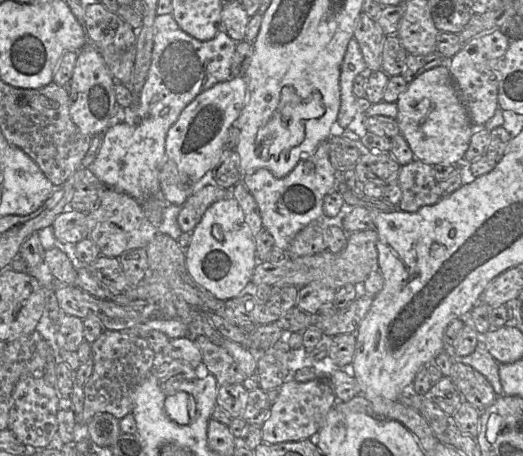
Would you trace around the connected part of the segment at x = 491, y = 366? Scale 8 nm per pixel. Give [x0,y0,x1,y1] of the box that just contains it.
[453,342,504,396]

